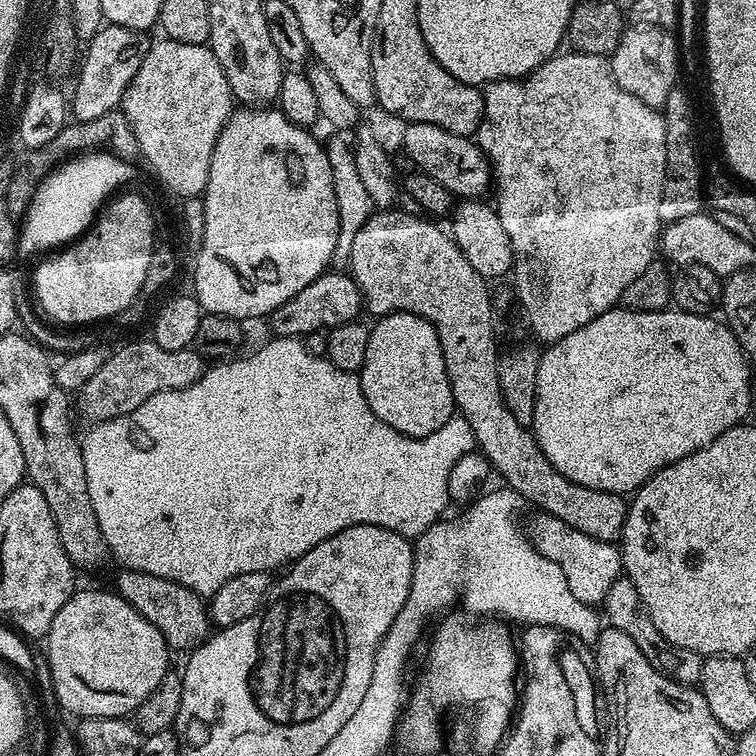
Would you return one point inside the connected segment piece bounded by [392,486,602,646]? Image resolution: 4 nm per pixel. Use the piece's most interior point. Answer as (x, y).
(485, 555)

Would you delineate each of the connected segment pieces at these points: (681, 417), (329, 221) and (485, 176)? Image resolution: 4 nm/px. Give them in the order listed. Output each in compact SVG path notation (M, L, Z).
M617 306L612 311L604 312L598 318L594 318L594 322L586 322L586 326L574 330L574 334L566 334L566 338L547 345L543 349L544 353L542 351L539 353L536 365L536 401L534 414L530 418L530 431L535 436L536 444L542 450L544 457L554 466L554 470L570 478L572 484L581 484L594 490L632 494L655 472L694 454L699 448L705 448L728 428L741 423L747 417L744 415L752 404L752 372L748 369L750 361L727 323L719 319L711 320L710 317L708 314L679 310L631 312L629 308Z
M272 106L237 107L229 116L228 121L224 123L224 129L216 139L216 145L212 151L208 185L204 187L202 193L206 226L200 247L195 253L197 256L194 295L205 313L214 316L229 316L241 322L252 320L255 316L267 318L274 310L290 302L290 298L294 298L298 290L306 290L310 282L314 282L329 271L334 246L338 242L338 202L334 198L334 178L330 174L330 162L325 145L321 141L319 144L308 132L311 131L307 127L290 122L290 118L286 118L283 112Z
M408 124L404 132L404 152L416 163L415 167L421 172L425 172L434 182L441 184L444 189L452 193L456 198L480 198L484 191L491 189L494 184L492 166L488 162L483 150L475 139L467 136L459 136L453 132L442 130L438 126L429 124Z

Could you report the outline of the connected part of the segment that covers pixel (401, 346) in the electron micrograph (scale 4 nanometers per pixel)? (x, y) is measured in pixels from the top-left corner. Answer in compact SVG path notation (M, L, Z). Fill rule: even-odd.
M395 312L389 316L379 317L371 325L366 342L366 362L362 362L358 375L362 394L370 410L374 410L374 414L379 420L386 422L386 426L398 430L404 436L434 434L434 430L446 426L446 422L454 415L446 362L442 354L442 346L438 342L436 328L418 314Z

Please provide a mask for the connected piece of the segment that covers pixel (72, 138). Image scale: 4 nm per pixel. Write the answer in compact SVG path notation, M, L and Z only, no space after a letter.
M123 111L107 112L102 114L102 118L91 120L90 122L65 123L64 128L58 134L58 138L46 142L46 146L31 149L27 153L28 157L20 165L15 165L12 168L10 190L6 190L6 194L2 198L6 210L14 218L23 217L30 207L31 200L34 198L40 184L56 168L67 161L73 154L92 153L97 150L112 153L119 159L129 162L135 161L140 156L140 147L134 138L134 130L130 130L130 122L126 122Z

